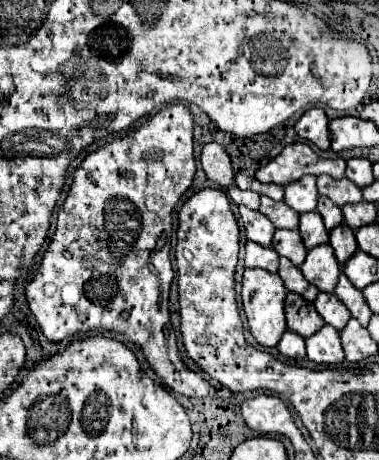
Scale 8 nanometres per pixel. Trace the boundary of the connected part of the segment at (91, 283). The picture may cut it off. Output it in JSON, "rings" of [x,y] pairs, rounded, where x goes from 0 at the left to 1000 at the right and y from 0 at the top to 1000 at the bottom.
{"rings":[[[462,224],[462,228],[441,228],[430,233],[414,250],[404,250],[398,259],[388,259],[367,280],[356,280],[346,293],[314,298],[293,311],[282,311],[277,320],[235,333],[219,354],[198,367],[193,376],[193,398],[187,411],[177,420],[177,433],[166,437],[156,463],[150,463],[150,498],[135,515],[135,528],[108,563],[108,572],[98,576],[98,589],[87,593],[87,602],[71,611],[66,620],[66,650],[71,663],[82,672],[82,680],[92,685],[103,711],[113,715],[119,733],[129,741],[166,741],[182,728],[198,728],[208,720],[240,720],[240,715],[282,715],[282,720],[309,720],[335,728],[351,746],[361,746],[393,793],[404,798],[404,807],[435,828],[435,837],[472,854],[472,859],[493,859],[493,863],[541,863],[551,854],[551,828],[536,824],[530,815],[520,815],[515,807],[504,807],[483,780],[478,767],[467,759],[467,733],[456,711],[446,707],[446,667],[441,667],[441,650],[446,650],[446,620],[456,607],[456,585],[451,585],[451,563],[446,563],[446,515],[451,515],[451,467],[456,467],[456,450],[467,446],[467,437],[478,433],[478,424],[504,407],[509,398],[509,380],[515,380],[515,341],[509,341],[509,250],[499,241],[493,228],[483,224]]]}

